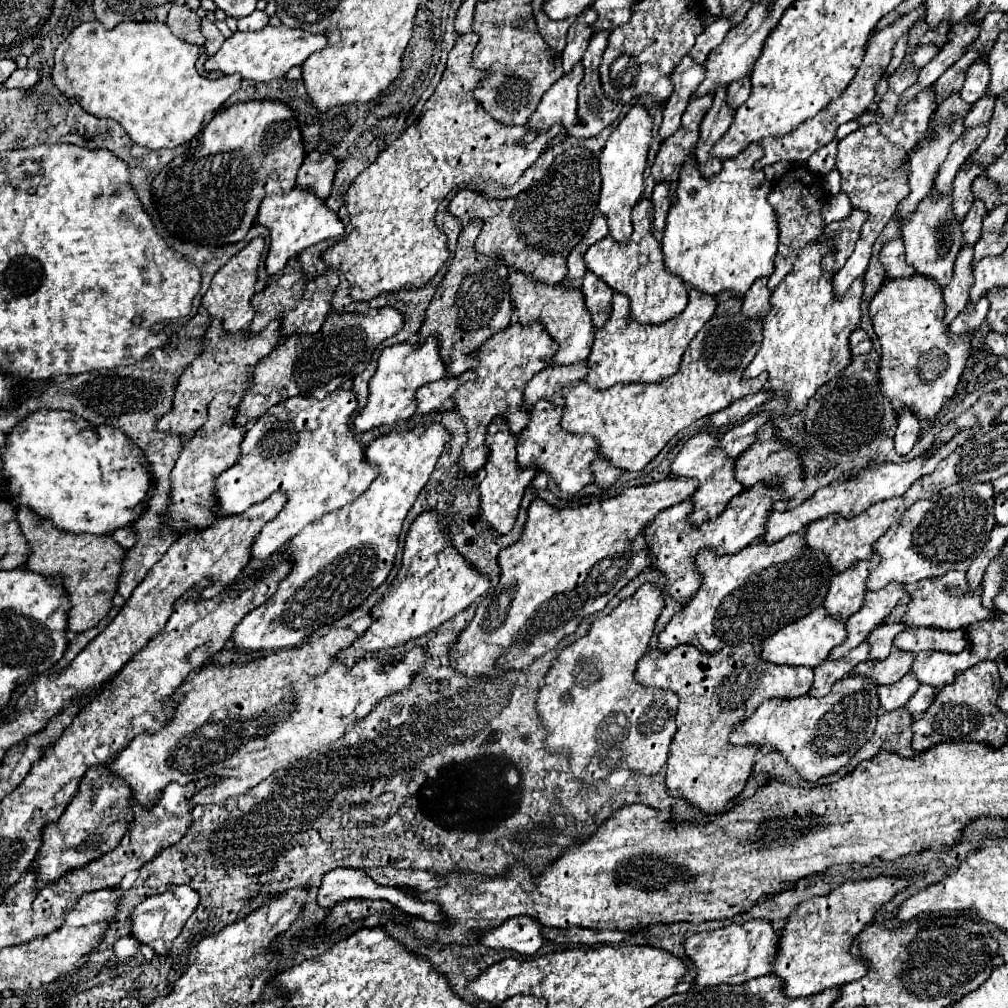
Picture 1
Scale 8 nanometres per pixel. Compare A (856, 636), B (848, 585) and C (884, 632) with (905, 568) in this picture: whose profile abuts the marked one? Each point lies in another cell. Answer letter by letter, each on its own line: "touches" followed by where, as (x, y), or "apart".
A: touches (885, 586)
B: touches (873, 569)
C: apart

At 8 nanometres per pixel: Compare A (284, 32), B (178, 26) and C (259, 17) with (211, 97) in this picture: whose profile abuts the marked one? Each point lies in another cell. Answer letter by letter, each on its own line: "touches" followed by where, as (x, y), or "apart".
A: touches (235, 73)
B: touches (180, 38)
C: apart

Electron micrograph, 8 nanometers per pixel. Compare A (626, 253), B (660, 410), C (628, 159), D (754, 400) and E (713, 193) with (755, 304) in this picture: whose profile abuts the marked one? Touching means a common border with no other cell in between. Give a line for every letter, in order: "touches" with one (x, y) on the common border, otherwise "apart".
A: apart
B: touches (750, 316)
C: apart
D: apart
E: touches (754, 282)

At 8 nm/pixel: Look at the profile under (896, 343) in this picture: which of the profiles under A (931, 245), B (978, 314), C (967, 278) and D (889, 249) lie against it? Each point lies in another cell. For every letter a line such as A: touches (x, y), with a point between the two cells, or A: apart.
A: touches (931, 278)
B: touches (956, 332)
C: touches (944, 307)
D: touches (900, 277)

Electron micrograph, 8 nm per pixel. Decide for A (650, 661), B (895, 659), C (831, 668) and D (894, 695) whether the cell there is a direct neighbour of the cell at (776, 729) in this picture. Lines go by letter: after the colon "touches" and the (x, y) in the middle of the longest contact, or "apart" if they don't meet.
A: touches (751, 714)
B: touches (866, 677)
C: touches (831, 688)
D: touches (878, 698)

